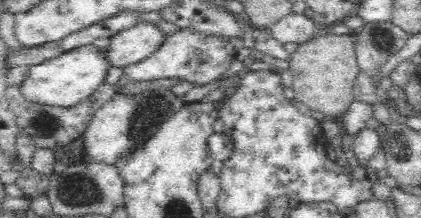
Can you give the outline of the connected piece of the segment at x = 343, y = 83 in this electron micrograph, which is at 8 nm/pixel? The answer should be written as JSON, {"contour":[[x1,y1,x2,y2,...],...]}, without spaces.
{"contour":[[327,33,320,36,314,36,306,42,300,42,294,52,289,55,289,72,292,75,292,86,295,90,295,100,302,102,311,108,316,116,323,115,340,116,348,105,355,99,352,91,355,90,354,81,360,68,355,55,355,39,352,35,338,35]]}

